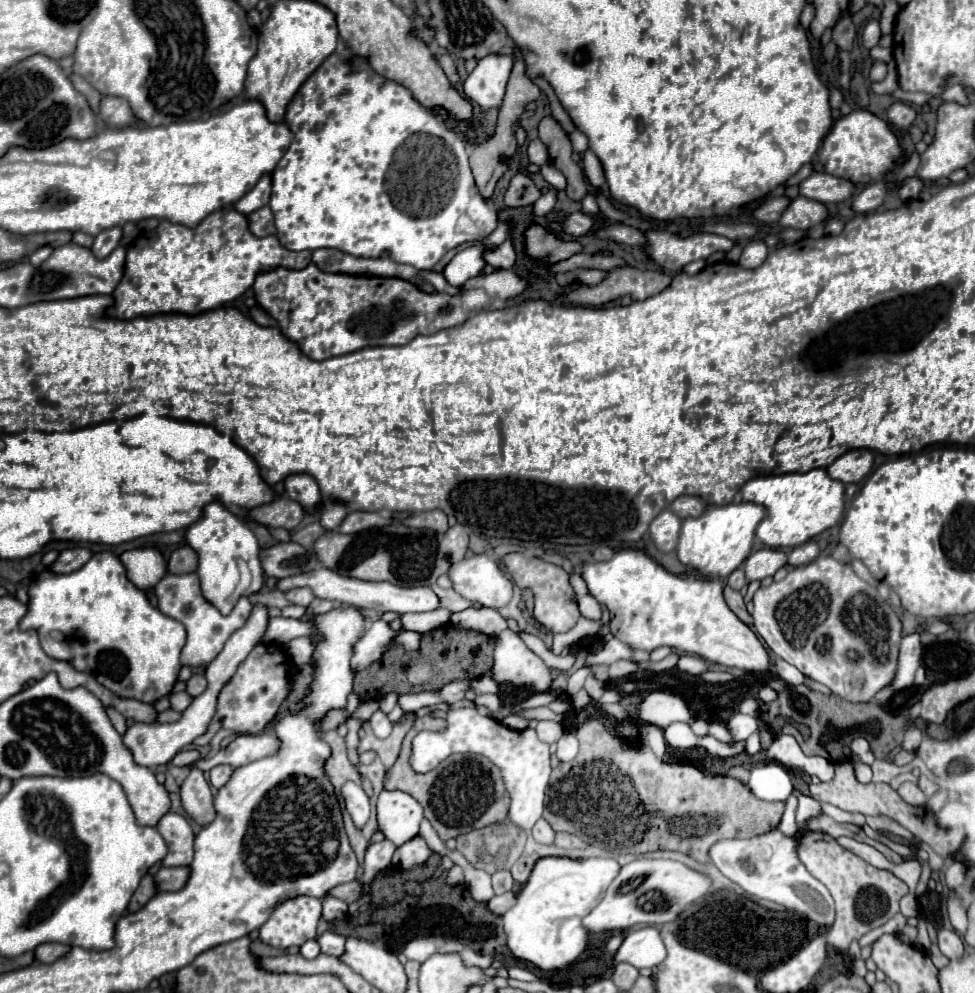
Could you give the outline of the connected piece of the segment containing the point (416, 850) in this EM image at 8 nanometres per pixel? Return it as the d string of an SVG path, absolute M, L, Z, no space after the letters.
M418 834L412 840L408 840L408 842L404 842L402 846L396 848L396 852L392 856L392 864L396 868L410 870L414 866L422 866L430 856L432 856L432 850L428 848L426 840Z

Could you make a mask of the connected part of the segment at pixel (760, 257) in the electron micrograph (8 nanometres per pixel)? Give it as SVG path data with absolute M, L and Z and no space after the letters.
M756 240L756 242L750 242L744 246L742 250L742 256L740 256L740 266L742 268L758 268L768 256L768 246L764 240Z

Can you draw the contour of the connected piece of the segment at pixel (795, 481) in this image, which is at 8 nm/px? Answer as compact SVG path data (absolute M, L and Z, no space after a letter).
M824 468L806 474L762 476L748 480L742 490L742 502L754 502L766 508L766 518L758 524L756 536L768 548L794 548L816 534L836 526L844 512L844 484L832 480Z

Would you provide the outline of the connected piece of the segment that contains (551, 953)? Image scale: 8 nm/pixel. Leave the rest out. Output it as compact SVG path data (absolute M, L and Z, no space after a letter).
M540 858L518 894L518 902L502 916L510 952L540 970L558 970L572 964L588 944L582 918L602 900L620 864L612 858Z

